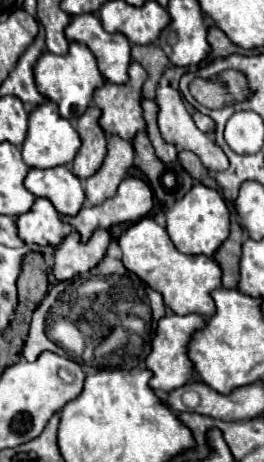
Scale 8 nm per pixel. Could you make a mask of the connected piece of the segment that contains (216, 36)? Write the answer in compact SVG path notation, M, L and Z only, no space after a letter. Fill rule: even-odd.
M210 26L208 28L208 44L210 44L210 58L216 56L230 56L232 52L240 52L240 54L248 54L244 48L236 46L220 28Z

